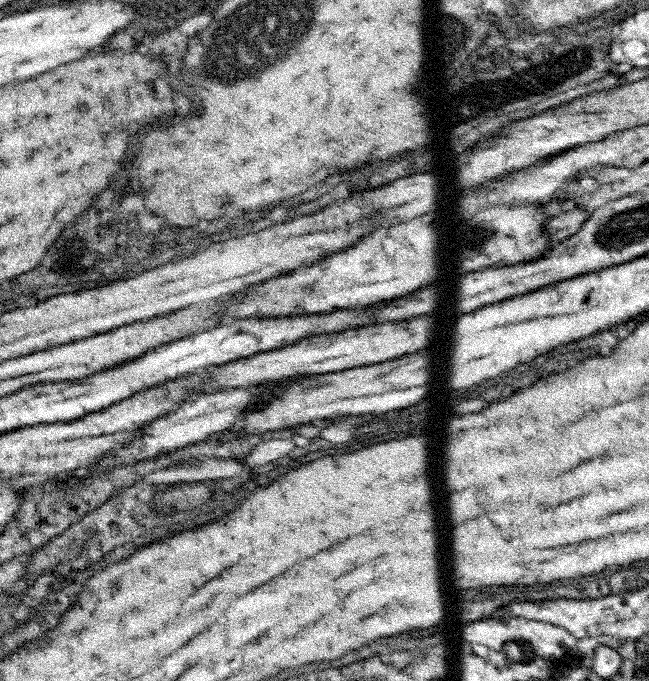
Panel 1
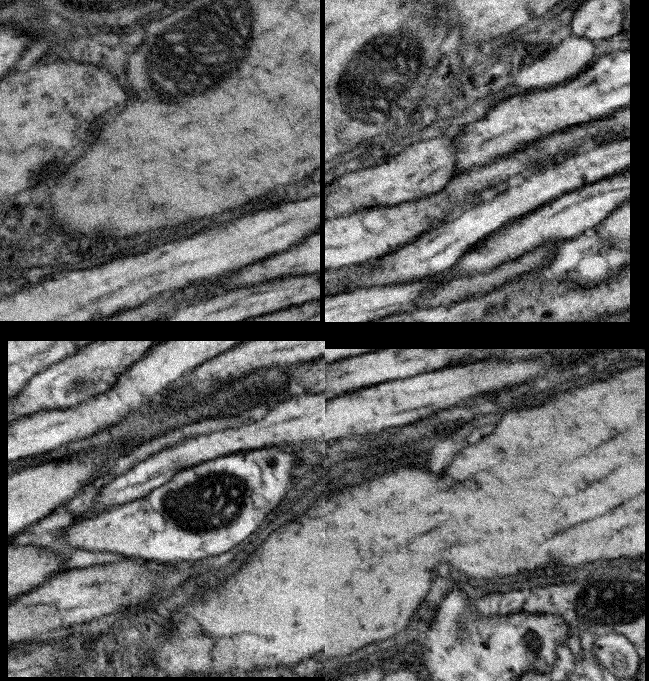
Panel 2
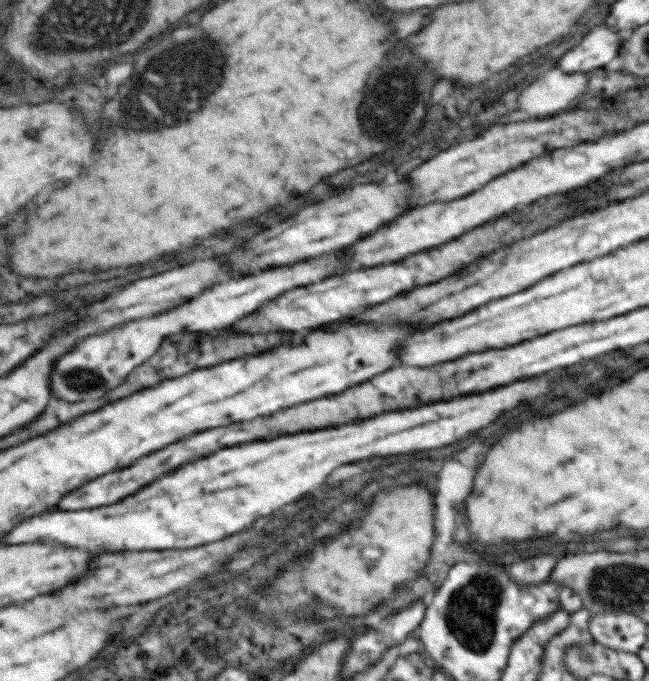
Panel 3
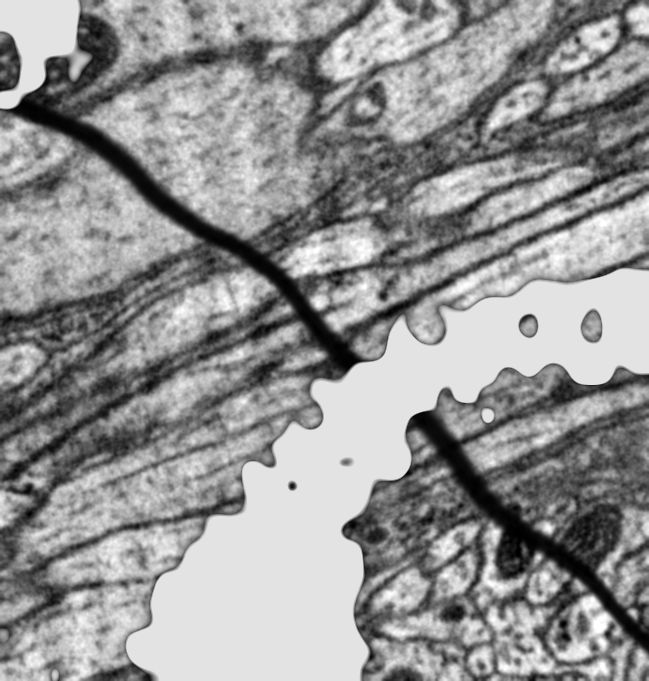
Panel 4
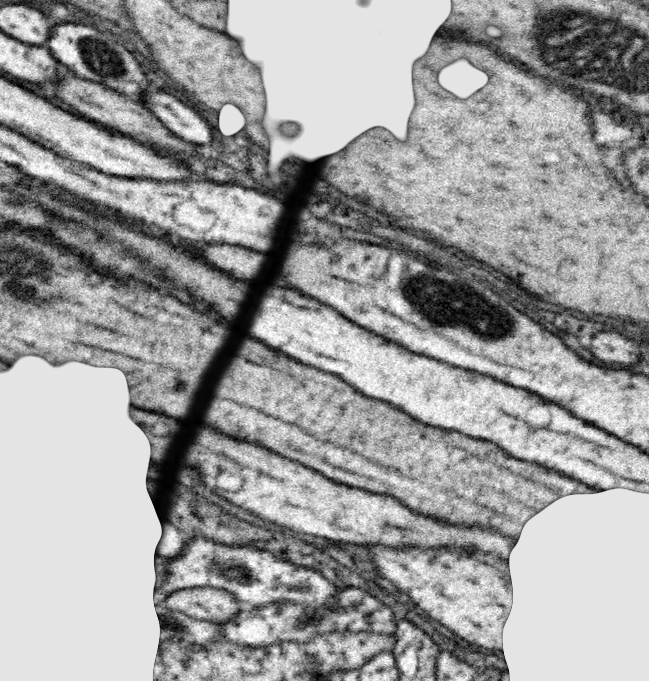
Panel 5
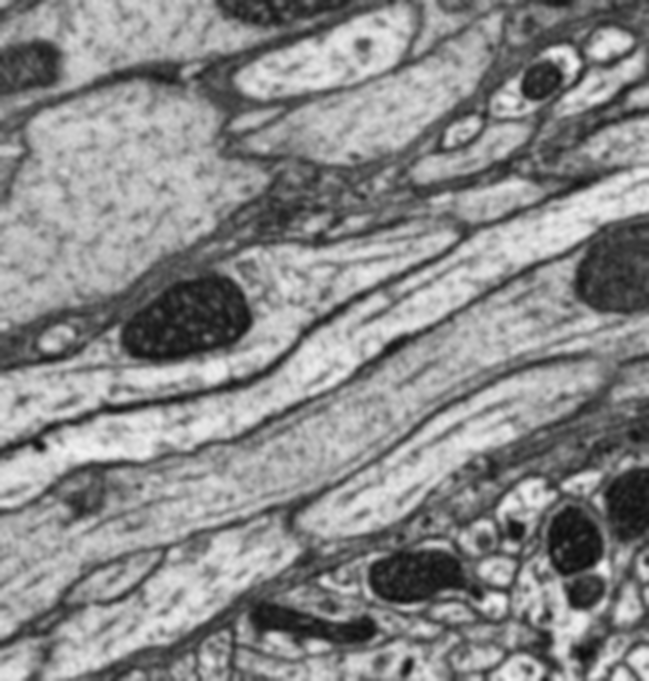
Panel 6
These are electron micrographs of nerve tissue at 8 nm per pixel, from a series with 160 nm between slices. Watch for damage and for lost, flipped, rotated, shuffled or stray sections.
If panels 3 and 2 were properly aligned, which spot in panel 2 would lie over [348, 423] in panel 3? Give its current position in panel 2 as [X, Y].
[325, 438]

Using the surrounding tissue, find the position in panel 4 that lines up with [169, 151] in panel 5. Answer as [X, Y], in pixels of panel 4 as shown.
[488, 160]

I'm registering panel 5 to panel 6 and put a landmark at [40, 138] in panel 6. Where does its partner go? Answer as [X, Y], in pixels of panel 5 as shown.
[599, 128]

